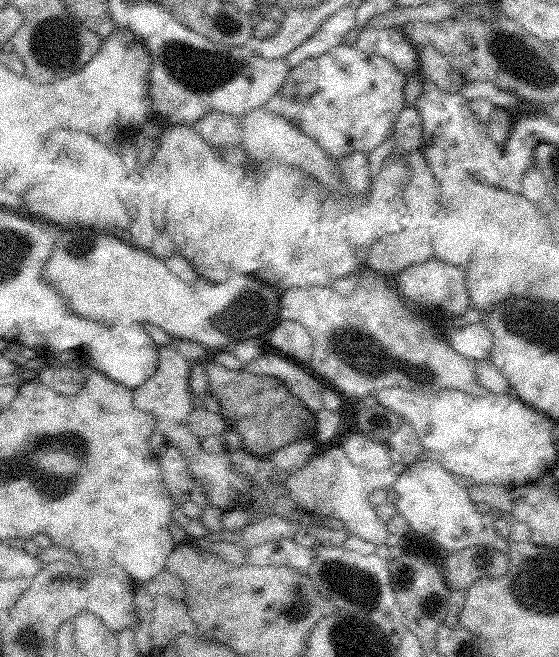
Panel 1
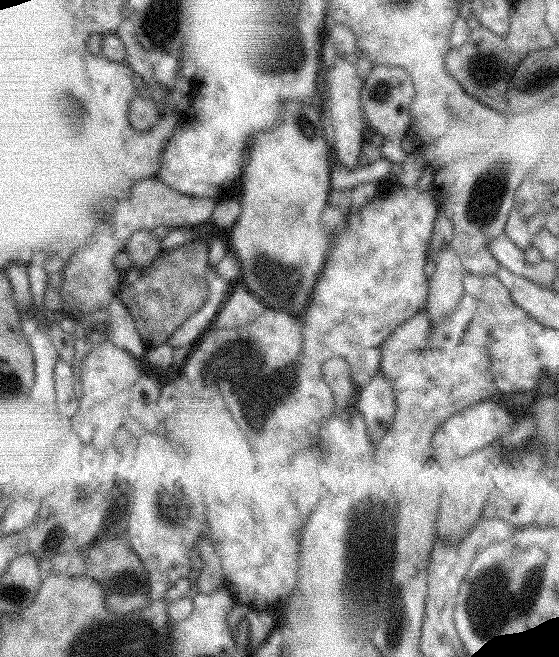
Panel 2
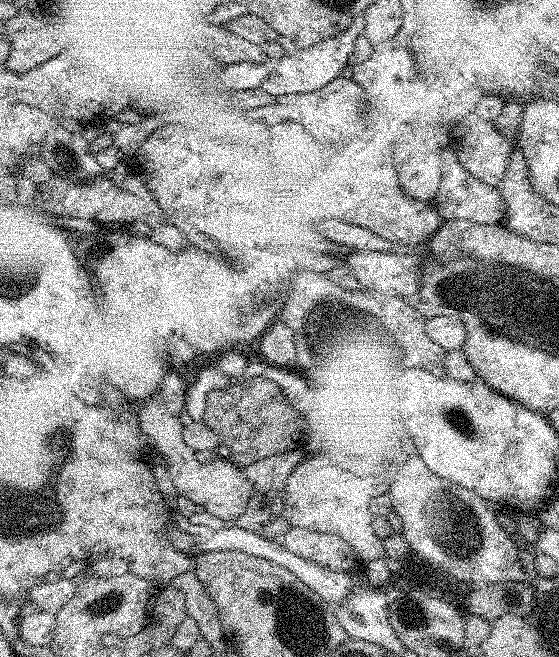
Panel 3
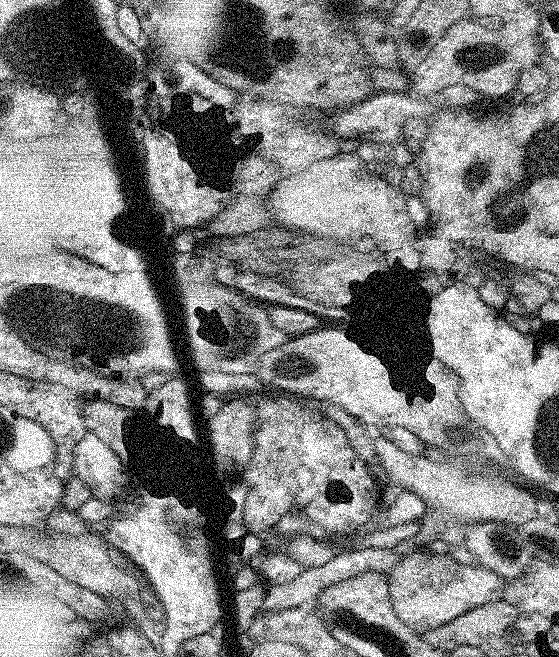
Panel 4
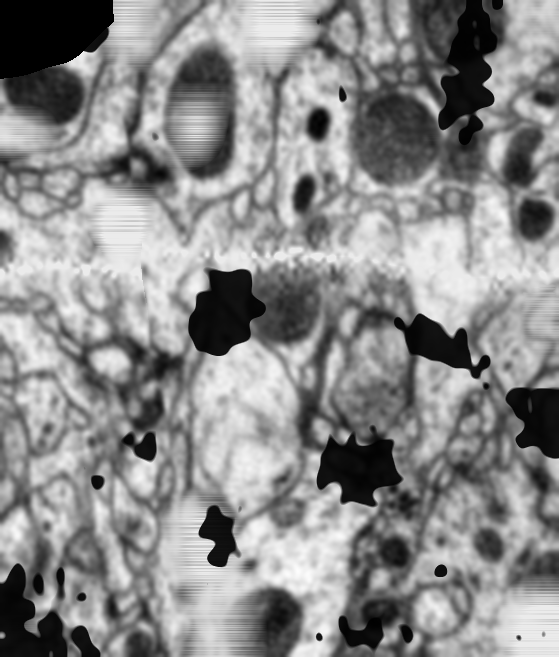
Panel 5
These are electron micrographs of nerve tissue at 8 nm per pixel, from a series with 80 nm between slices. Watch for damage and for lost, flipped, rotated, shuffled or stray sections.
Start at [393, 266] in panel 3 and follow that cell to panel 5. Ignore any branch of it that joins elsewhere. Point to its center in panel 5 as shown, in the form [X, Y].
[215, 223]

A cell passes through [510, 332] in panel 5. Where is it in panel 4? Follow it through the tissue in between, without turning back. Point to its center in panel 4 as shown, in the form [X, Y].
[290, 142]

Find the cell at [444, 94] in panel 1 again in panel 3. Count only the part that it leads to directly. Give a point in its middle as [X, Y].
[480, 146]

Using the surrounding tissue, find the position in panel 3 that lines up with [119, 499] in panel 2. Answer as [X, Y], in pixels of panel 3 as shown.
[437, 581]

